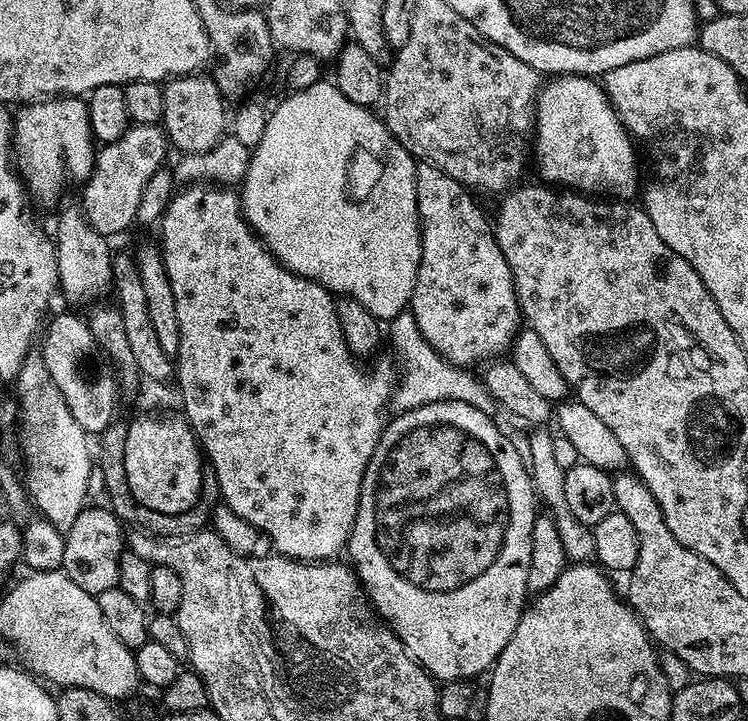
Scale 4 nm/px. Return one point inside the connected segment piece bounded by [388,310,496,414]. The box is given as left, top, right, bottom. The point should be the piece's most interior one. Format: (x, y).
(426, 377)

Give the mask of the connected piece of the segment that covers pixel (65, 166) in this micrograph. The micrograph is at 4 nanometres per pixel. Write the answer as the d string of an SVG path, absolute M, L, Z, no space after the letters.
M62 95L17 107L12 121L12 147L14 163L35 203L54 203L63 194L67 180L83 182L96 167L98 148L88 121L87 103L78 96Z

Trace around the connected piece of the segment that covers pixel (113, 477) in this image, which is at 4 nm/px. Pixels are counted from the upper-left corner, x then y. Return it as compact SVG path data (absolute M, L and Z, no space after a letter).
M113 419L99 437L100 452L98 448L98 470L99 473L100 470L102 472L104 486L110 500L108 501L109 507L123 523L128 524L130 522L133 527L144 529L154 536L180 537L201 531L211 521L212 511L221 499L217 474L212 464L204 464L199 498L190 510L182 511L178 515L168 515L158 510L150 510L148 506L142 506L134 498L130 490L130 484L126 479L125 450L126 435L129 434L129 423L126 420L122 421L120 419Z

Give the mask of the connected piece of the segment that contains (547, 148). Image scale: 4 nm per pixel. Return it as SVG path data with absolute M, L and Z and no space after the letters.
M557 75L539 89L535 102L534 164L540 167L541 181L580 194L595 194L600 198L619 198L625 202L641 191L640 168L636 165L636 148L624 123L612 109L603 87L590 76Z

